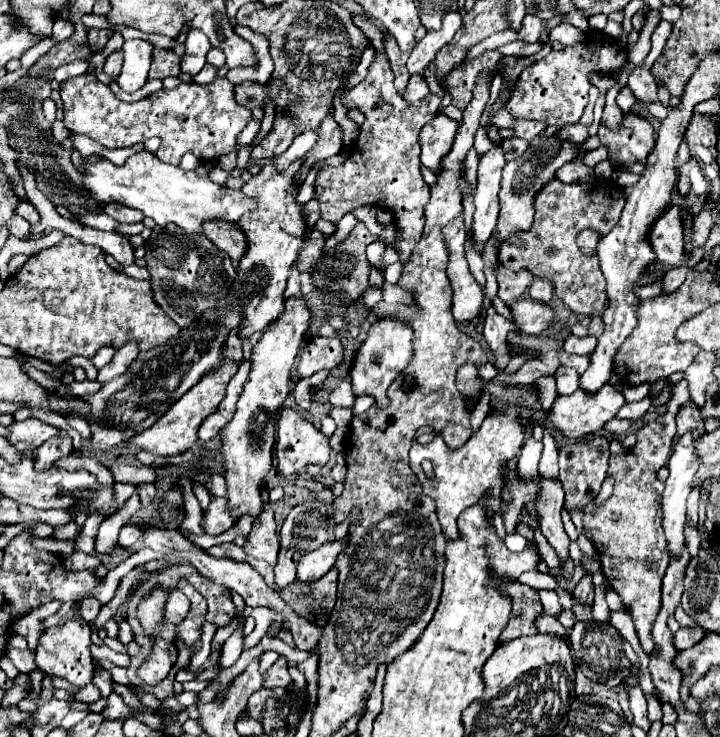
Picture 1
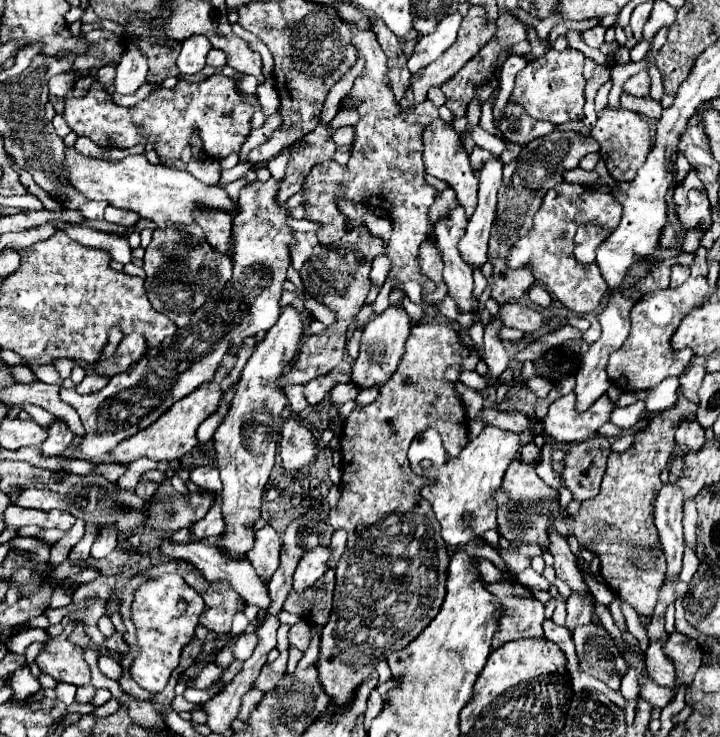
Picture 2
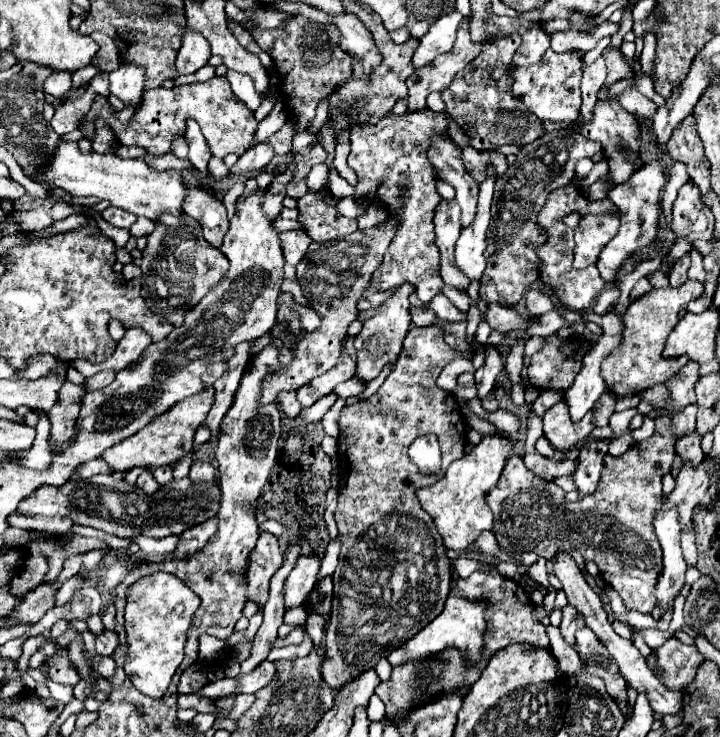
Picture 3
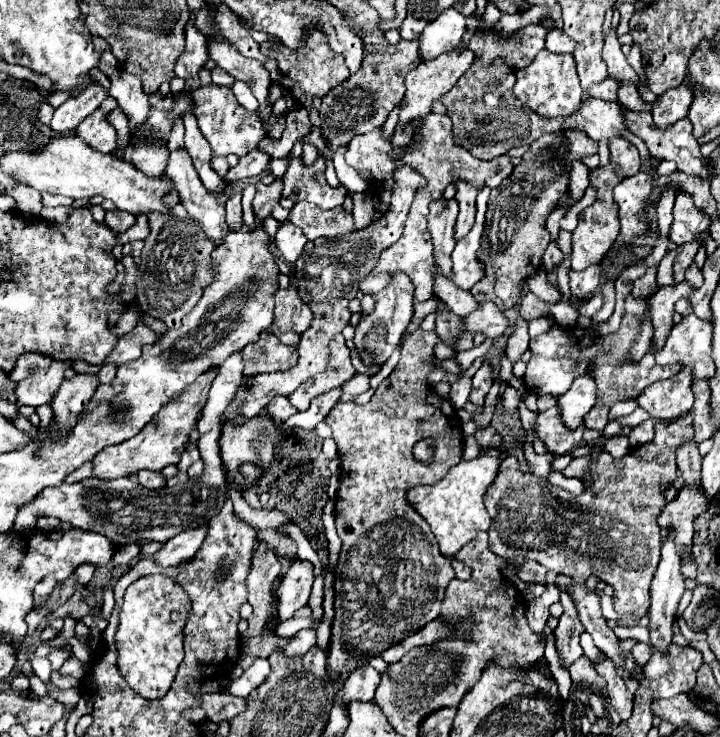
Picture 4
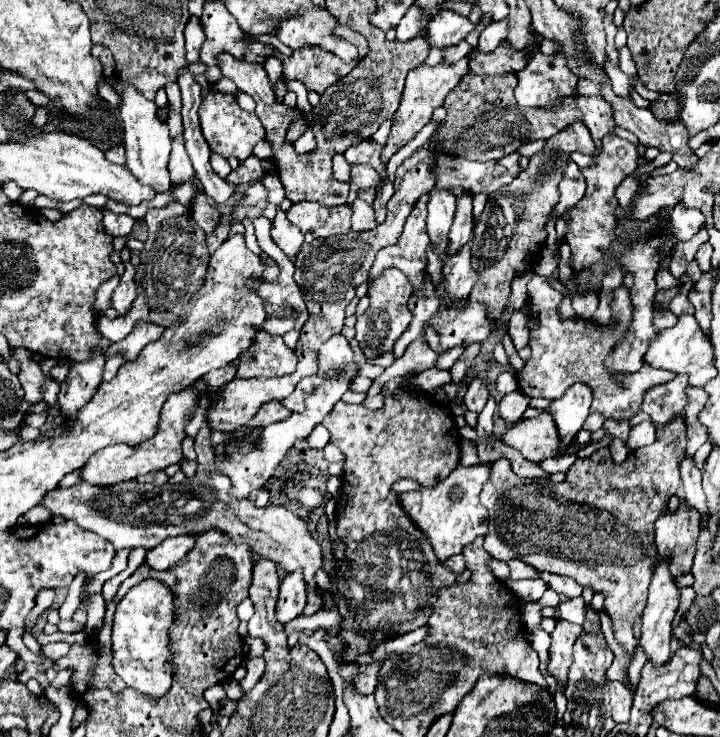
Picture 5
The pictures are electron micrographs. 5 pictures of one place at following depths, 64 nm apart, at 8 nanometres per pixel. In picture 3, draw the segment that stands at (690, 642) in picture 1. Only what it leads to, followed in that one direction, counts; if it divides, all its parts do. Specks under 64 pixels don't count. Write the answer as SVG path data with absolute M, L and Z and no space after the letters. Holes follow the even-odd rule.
M676 636L656 648L658 666L664 670L664 686L668 690L684 690L696 676L704 656L694 644L684 644Z

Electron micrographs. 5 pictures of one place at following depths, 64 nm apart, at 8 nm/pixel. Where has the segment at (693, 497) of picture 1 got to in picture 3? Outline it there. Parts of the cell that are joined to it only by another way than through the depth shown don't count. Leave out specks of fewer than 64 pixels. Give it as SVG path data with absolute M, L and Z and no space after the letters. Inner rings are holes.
M686 529L681 534L681 548L687 566L697 565L697 551L695 544L696 534L694 529Z

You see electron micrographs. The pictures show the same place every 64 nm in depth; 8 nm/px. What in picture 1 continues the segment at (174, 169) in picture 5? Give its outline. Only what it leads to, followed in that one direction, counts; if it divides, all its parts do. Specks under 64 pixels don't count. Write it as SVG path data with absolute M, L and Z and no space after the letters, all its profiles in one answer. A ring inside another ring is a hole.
M222 220L206 222L204 234L230 256L232 264L240 264L240 256L244 256L244 252L248 250L248 240L244 240L244 234L234 224Z

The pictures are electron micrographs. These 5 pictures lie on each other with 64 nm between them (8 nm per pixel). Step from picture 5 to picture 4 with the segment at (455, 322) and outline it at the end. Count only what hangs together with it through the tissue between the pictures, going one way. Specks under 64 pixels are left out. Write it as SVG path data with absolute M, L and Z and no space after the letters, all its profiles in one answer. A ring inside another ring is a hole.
M482 302L478 306L478 310L470 312L464 318L464 330L470 332L480 332L486 338L498 338L502 336L506 330L510 328L510 320L506 318L506 314L502 310L496 308L496 304L492 302Z

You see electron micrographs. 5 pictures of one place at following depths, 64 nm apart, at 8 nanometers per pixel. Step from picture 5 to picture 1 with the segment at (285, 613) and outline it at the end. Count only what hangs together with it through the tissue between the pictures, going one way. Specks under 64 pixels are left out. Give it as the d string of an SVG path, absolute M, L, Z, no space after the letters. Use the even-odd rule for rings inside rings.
M346 534L346 538L342 540L326 542L318 550L304 554L298 564L298 580L302 582L320 580L336 564L338 554L344 552L344 548L348 548L348 540L350 540L350 534Z

